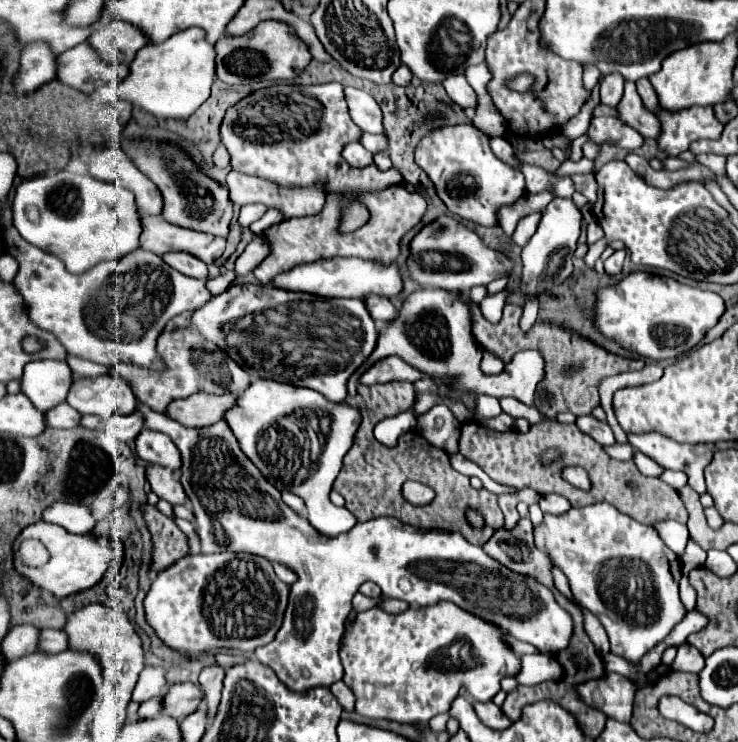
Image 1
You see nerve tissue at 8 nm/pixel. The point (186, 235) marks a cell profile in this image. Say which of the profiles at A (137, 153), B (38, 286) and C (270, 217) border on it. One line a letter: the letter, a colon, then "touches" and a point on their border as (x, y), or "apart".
A: touches (191, 229)
B: touches (150, 251)
C: apart

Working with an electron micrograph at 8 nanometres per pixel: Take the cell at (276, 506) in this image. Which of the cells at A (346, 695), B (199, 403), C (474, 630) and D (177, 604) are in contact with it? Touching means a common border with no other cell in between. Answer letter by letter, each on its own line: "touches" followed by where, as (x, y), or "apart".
A: touches (335, 681)
B: touches (190, 427)
C: touches (482, 620)
D: touches (238, 552)

